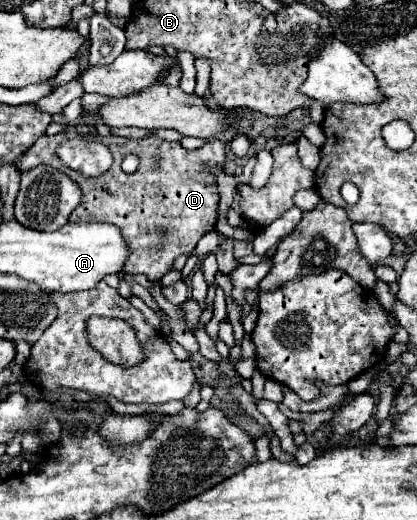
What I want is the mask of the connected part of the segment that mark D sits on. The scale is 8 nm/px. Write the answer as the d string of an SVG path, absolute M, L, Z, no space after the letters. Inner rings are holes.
M108 136L108 138L102 138L102 142L110 148L110 152L114 156L114 164L110 166L108 172L104 172L98 178L88 178L88 176L78 174L76 170L70 170L70 174L82 188L82 202L78 206L78 218L70 218L70 222L74 222L74 224L78 224L78 222L110 222L110 224L118 226L126 244L128 244L128 250L130 250L130 256L124 262L124 270L132 276L146 274L150 280L160 282L164 274L174 270L174 260L178 256L190 254L194 250L196 242L206 232L216 228L216 204L218 204L216 178L212 178L212 174L208 174L208 172L202 172L198 166L202 162L222 166L224 164L224 144L216 138L212 138L198 150L186 150L186 148L182 148L180 142L166 142L166 140L160 140L154 136L148 136L142 140ZM126 154L134 154L140 158L140 166L132 174L126 174L120 168ZM160 228L168 232L166 240L160 240L160 236L156 234Z

